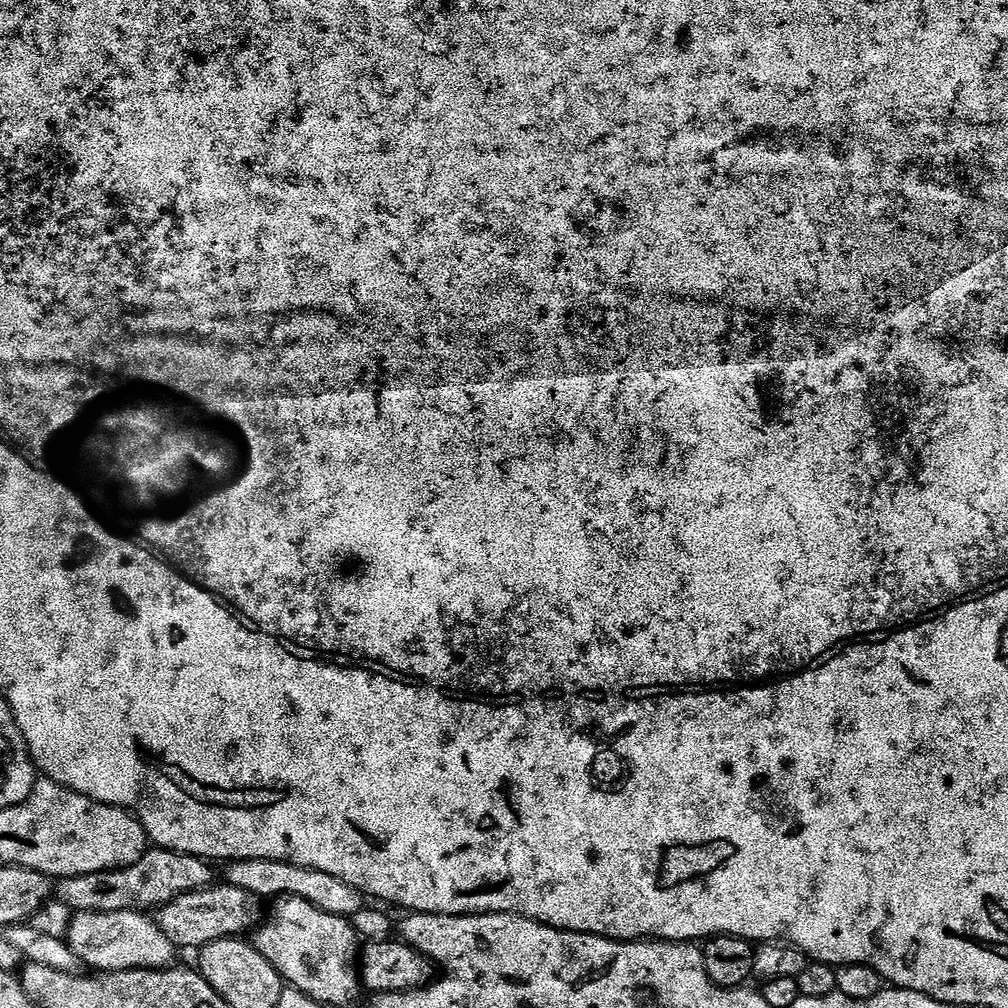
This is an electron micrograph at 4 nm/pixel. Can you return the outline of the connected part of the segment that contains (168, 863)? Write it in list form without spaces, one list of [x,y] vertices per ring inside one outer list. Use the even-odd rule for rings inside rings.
[[[153,847],[144,853],[134,866],[126,866],[109,872],[98,874],[82,874],[81,876],[65,876],[55,885],[55,899],[70,906],[73,913],[78,912],[113,912],[114,910],[155,910],[166,902],[178,898],[187,892],[197,892],[200,888],[209,887],[212,880],[213,865],[199,856],[183,856],[181,852],[167,852],[164,848]]]

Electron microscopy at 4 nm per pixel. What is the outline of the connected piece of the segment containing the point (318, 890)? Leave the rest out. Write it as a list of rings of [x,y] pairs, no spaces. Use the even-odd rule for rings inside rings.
[[[270,858],[234,860],[225,868],[228,869],[225,870],[223,879],[230,886],[238,886],[238,890],[246,890],[261,898],[277,896],[306,898],[306,902],[310,902],[310,906],[318,906],[318,910],[326,910],[326,914],[345,918],[358,914],[358,910],[366,907],[364,893],[359,892],[354,886],[342,882],[342,878],[334,878],[334,874],[322,874],[322,870],[310,870],[306,866],[294,866]]]

